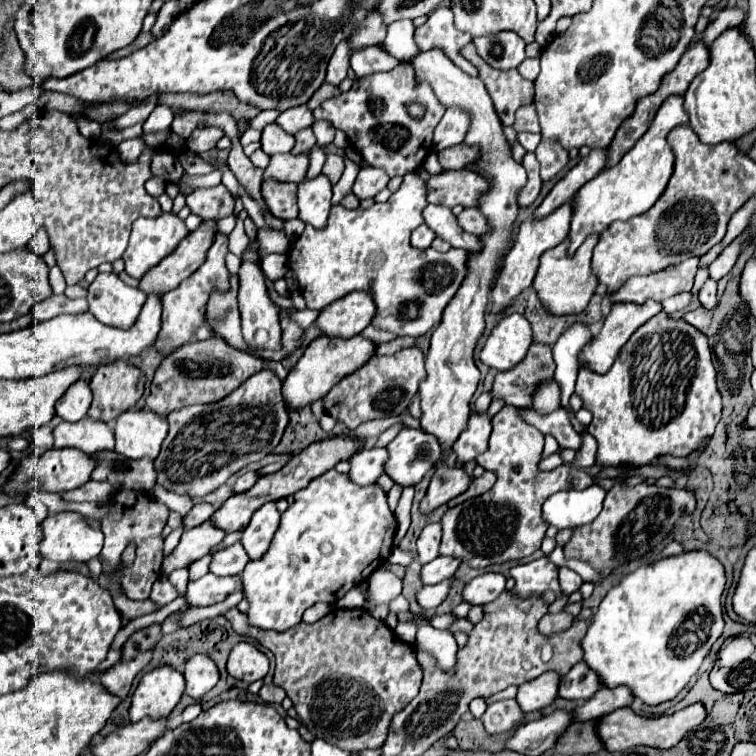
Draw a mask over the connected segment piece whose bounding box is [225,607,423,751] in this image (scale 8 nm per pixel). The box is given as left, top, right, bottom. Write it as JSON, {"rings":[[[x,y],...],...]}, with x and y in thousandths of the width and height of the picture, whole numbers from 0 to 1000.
{"rings":[[[303,806],[298,816],[306,821],[308,835],[340,845],[364,866],[364,898],[361,903],[374,909],[380,922],[388,927],[398,956],[417,972],[427,975],[433,983],[446,985],[456,993],[501,991],[515,967],[517,948],[528,943],[546,922],[554,917],[560,888],[549,869],[549,856],[530,848],[522,835],[504,819],[493,819],[485,806],[443,806],[417,824],[398,821],[382,835],[345,835],[343,829],[329,829],[324,811],[316,806]]]}

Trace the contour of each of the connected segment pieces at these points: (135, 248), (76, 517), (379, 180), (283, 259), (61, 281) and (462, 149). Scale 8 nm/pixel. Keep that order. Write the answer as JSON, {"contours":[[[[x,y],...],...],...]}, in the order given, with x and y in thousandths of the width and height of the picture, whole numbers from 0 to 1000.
{"contours":[[[[213,282],[202,290],[179,290],[176,295],[176,306],[173,306],[173,316],[171,316],[171,327],[163,335],[163,345],[165,345],[165,358],[179,366],[187,369],[200,353],[205,353],[213,343],[218,343],[226,332],[231,332],[239,321],[239,316],[245,316],[253,306],[245,300],[245,292],[237,290],[229,282]]],[[[99,676],[65,681],[57,689],[54,731],[67,742],[118,742],[136,726],[136,705],[123,702],[115,684]]],[[[483,221],[472,231],[472,239],[467,245],[467,255],[475,263],[496,261],[504,250],[512,247],[512,242],[515,242],[515,231],[509,231],[509,226],[499,224],[499,221]]],[[[353,337],[348,345],[345,345],[345,356],[351,361],[351,366],[356,372],[364,372],[369,366],[377,366],[377,361],[382,358],[382,351],[380,351],[380,337]]],[[[75,351],[67,353],[67,358],[65,358],[65,374],[70,380],[70,388],[86,388],[86,382],[89,382],[89,372]]],[[[607,189],[607,192],[591,194],[589,200],[581,200],[578,208],[586,224],[612,224],[631,210],[631,197]]]]}

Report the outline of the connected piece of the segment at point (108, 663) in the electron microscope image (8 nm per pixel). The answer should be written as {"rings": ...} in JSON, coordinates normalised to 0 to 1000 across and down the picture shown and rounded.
{"rings":[[[146,858],[144,864],[142,865],[142,872],[139,872],[139,874],[136,874],[136,877],[134,877],[131,882],[127,882],[123,890],[134,890],[134,888],[140,888],[142,885],[155,878],[159,872],[160,872],[160,858],[157,860]]]}

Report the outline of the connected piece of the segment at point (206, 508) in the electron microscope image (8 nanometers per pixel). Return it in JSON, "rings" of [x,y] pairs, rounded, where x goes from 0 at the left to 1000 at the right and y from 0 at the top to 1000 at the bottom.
{"rings":[[[258,665],[253,671],[253,676],[242,684],[242,694],[245,694],[245,700],[261,697],[261,694],[271,692],[282,679],[284,679],[284,671],[279,665]]]}

